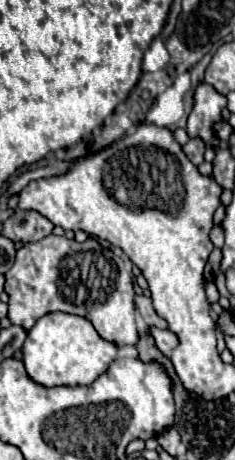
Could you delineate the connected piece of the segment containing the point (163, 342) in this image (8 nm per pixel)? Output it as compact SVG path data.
M148 328L148 334L154 338L154 344L156 348L164 354L164 356L170 356L170 352L174 350L174 346L178 344L178 338L168 332L168 330L158 330L158 328Z

